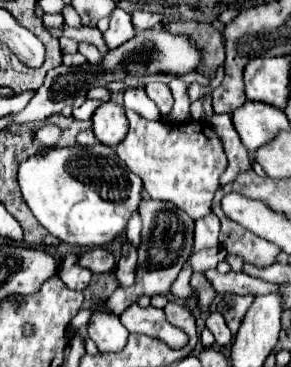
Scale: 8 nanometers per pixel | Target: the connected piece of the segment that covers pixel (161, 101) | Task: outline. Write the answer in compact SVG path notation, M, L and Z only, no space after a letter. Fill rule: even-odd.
M161 82L147 84L145 90L153 98L162 115L168 115L171 112L174 100L167 84Z

